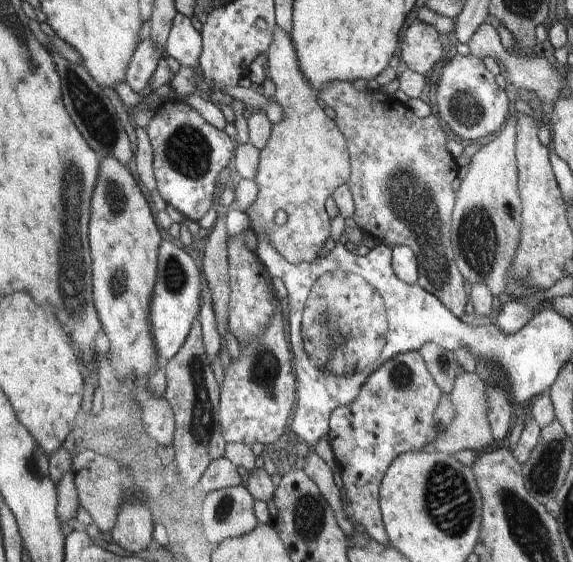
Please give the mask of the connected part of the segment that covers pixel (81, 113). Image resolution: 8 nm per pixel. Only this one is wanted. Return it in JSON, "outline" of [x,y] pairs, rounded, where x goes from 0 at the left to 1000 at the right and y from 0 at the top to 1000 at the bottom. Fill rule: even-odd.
{"outline":[[[98,93],[91,94],[91,105],[99,116],[99,128],[106,144],[106,171],[127,221],[176,285],[182,278],[197,276],[215,295],[222,295],[230,283],[230,262],[223,249],[223,238],[206,210],[197,183],[182,167],[178,157],[157,137],[157,132],[143,119],[143,114],[115,109]]]}

